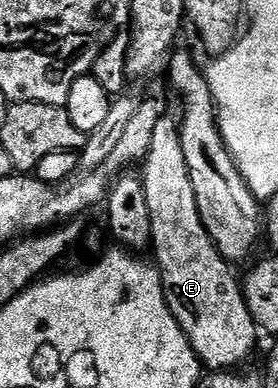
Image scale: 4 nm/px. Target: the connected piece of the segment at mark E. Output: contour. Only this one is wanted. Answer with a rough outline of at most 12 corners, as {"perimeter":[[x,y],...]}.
{"perimeter":[[175,116],[142,162],[151,252],[201,366],[256,345],[241,278],[198,215]]}

